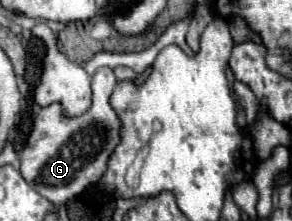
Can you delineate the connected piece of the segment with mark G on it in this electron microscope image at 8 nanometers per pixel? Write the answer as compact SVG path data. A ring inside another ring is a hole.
M185 17L185 19L169 25L167 31L149 49L143 49L139 53L107 53L107 51L103 51L103 53L97 53L91 61L87 61L83 67L89 75L93 75L101 67L93 75L93 105L87 113L83 113L79 117L65 117L61 113L59 103L37 109L27 143L19 151L19 161L21 161L19 171L31 189L35 189L39 195L49 199L51 203L63 205L69 199L79 197L81 193L85 193L85 189L89 185L99 181L99 177L103 175L103 171L107 167L109 155L113 153L113 149L119 143L119 125L121 123L119 123L117 113L109 105L109 97L117 83L113 67L125 65L125 67L131 67L135 73L143 73L147 67L153 65L157 53L171 43L179 45L187 55L193 55L193 51L185 43L189 21L191 19Z

